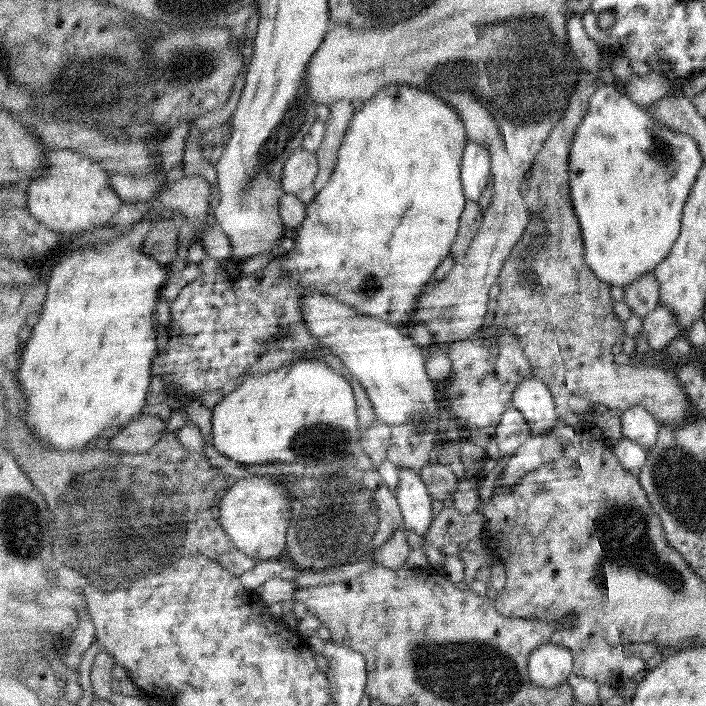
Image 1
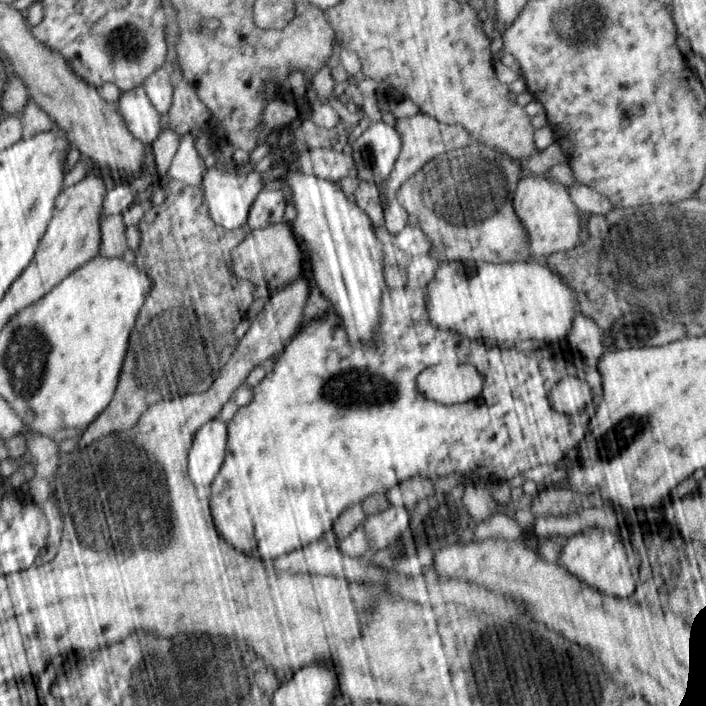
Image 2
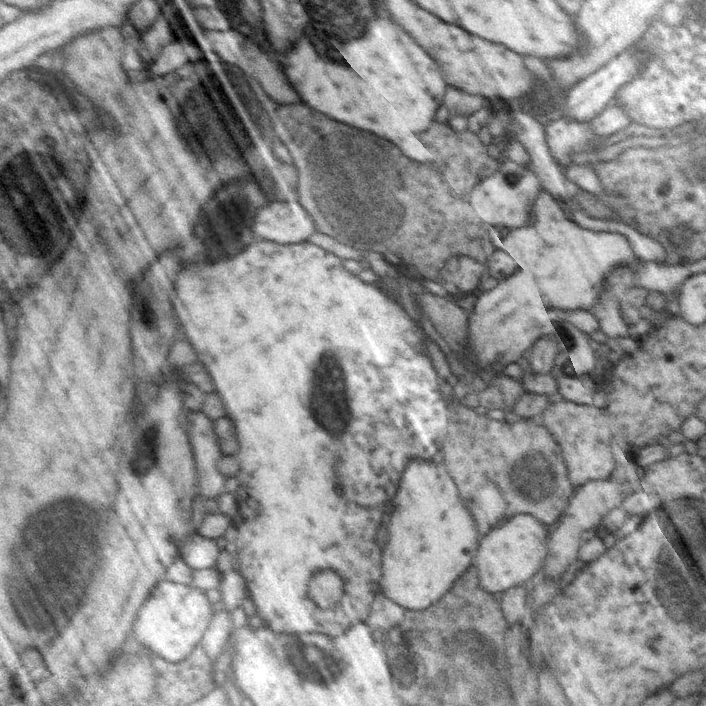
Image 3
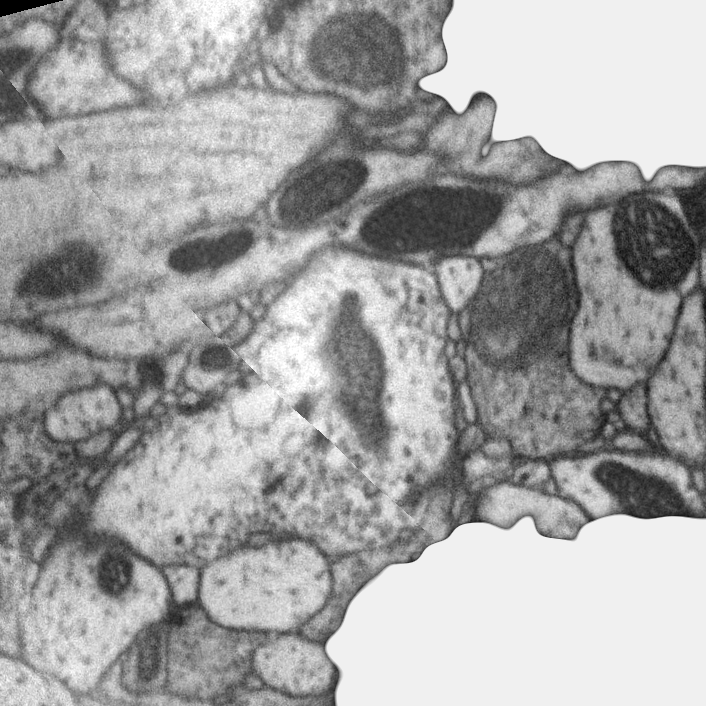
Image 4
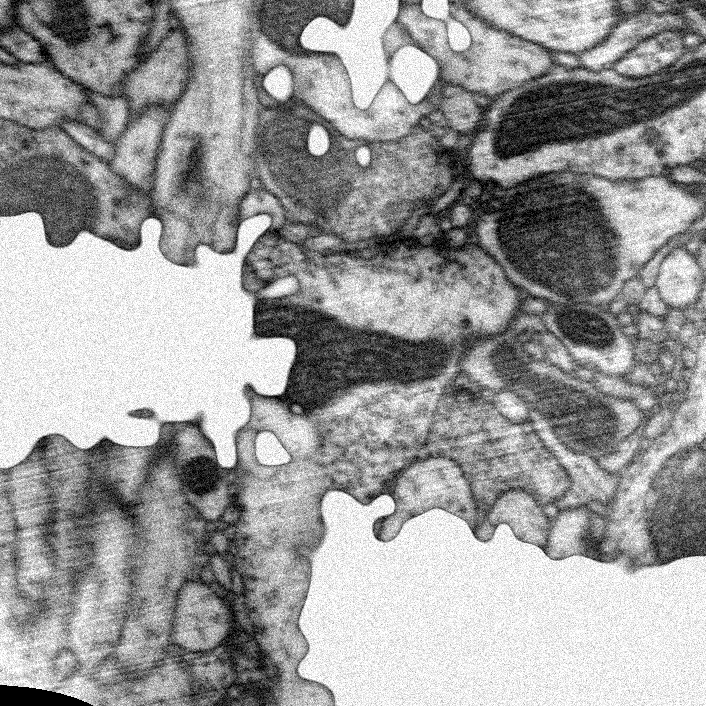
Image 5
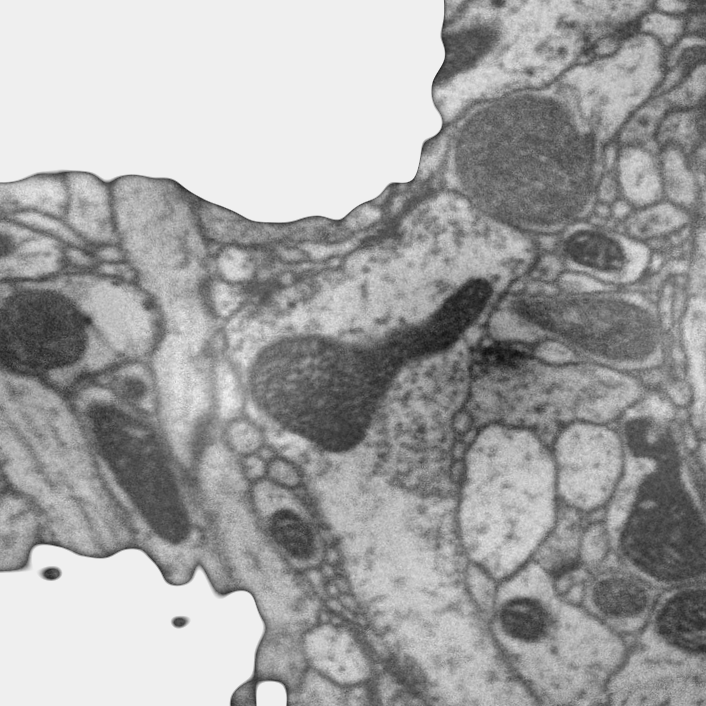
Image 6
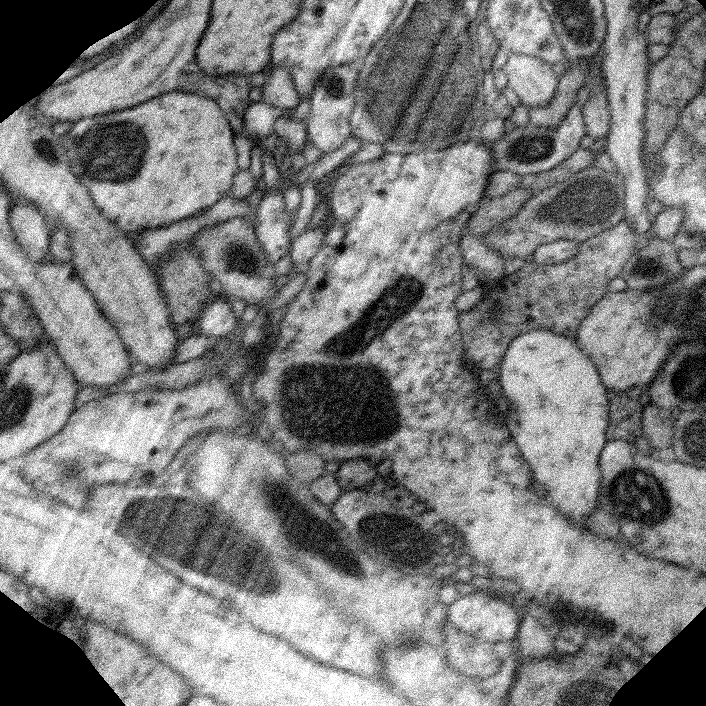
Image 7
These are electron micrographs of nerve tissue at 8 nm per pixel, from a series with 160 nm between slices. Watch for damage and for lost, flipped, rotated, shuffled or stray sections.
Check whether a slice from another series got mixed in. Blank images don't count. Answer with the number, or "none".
none

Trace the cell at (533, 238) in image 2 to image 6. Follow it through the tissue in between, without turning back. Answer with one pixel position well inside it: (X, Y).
(588, 455)

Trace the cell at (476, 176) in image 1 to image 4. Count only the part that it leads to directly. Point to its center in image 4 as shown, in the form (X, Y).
(462, 278)

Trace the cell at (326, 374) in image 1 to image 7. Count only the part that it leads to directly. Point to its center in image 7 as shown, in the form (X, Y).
(557, 412)

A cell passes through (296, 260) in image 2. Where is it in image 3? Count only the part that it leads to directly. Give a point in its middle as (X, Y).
(464, 274)

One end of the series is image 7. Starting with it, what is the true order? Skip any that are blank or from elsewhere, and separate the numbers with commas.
7, 6, 5, 4, 3, 2, 1

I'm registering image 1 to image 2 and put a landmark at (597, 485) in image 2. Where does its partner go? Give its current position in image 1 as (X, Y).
(104, 290)

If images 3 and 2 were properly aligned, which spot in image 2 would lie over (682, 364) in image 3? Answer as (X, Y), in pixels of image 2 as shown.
(393, 16)

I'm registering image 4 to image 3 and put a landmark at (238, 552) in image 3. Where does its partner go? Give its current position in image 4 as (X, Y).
(166, 424)

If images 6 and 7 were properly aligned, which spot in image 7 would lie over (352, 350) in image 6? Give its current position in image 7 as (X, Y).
(351, 351)

